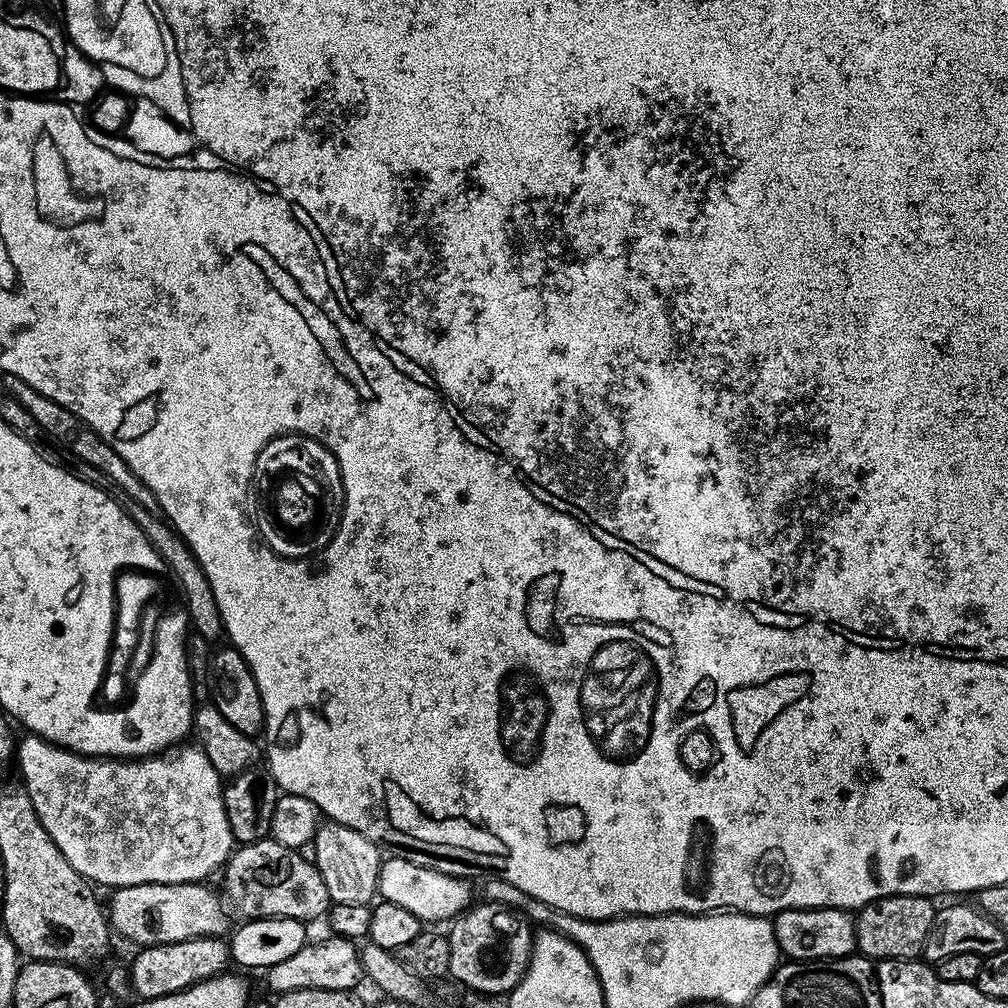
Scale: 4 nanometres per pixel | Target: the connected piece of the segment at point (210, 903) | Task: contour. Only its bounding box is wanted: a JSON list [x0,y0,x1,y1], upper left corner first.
[106,882,229,946]

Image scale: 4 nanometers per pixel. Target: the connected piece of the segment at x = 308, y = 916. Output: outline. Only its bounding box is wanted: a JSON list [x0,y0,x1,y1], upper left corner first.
[223,838,332,922]

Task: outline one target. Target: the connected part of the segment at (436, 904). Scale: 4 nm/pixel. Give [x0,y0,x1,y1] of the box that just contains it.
[378,856,473,922]

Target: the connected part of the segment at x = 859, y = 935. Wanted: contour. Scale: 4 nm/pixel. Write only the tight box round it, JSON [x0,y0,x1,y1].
[855,896,938,960]

